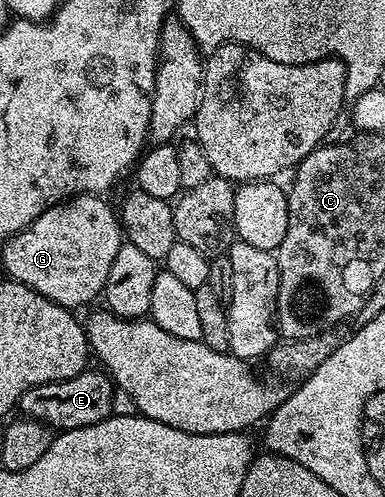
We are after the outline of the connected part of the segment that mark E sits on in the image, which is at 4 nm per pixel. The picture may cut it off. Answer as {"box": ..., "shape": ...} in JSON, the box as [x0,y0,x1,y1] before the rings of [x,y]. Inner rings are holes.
{"box":[18,370,115,430],"shape":[[[85,370],[79,372],[74,378],[66,378],[62,382],[50,382],[49,384],[34,386],[30,390],[26,390],[26,394],[22,394],[18,405],[19,411],[25,417],[43,421],[52,430],[94,426],[98,422],[102,422],[112,415],[115,389],[107,371],[92,371]]]}

